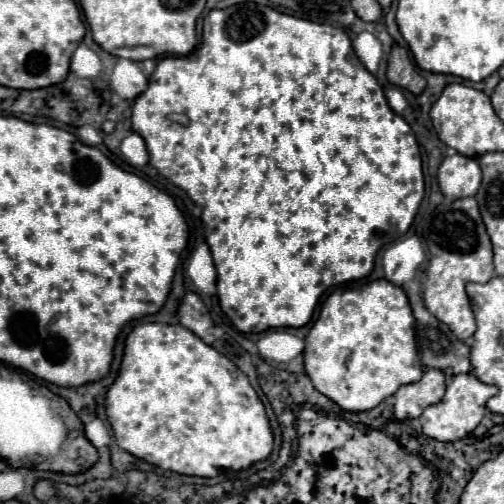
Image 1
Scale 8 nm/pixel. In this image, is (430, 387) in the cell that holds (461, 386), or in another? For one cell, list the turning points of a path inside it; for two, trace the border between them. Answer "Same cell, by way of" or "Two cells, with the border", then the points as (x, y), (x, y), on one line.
Two cells, with the border (419, 419), (427, 406), (441, 401), (446, 392), (447, 382)

